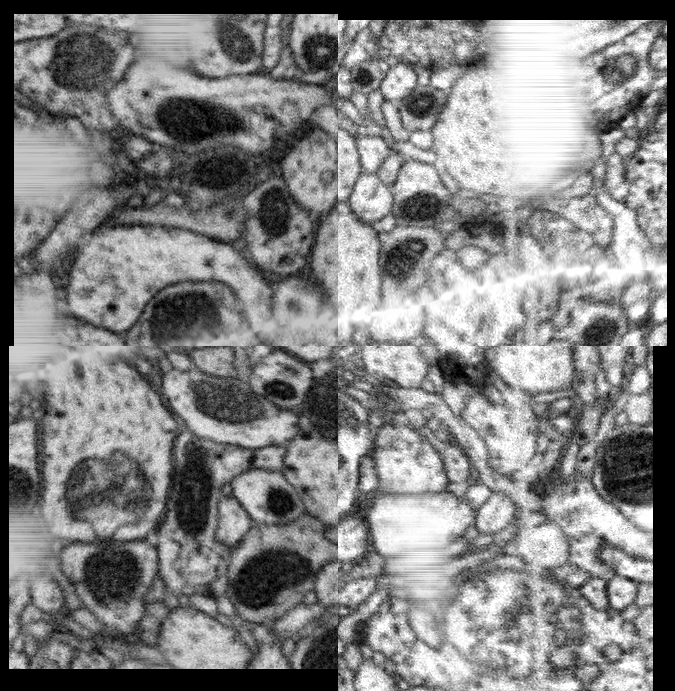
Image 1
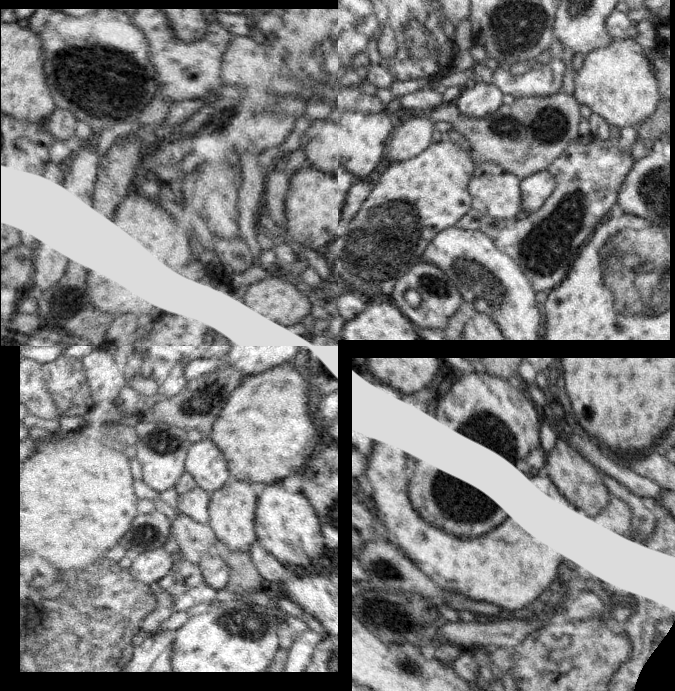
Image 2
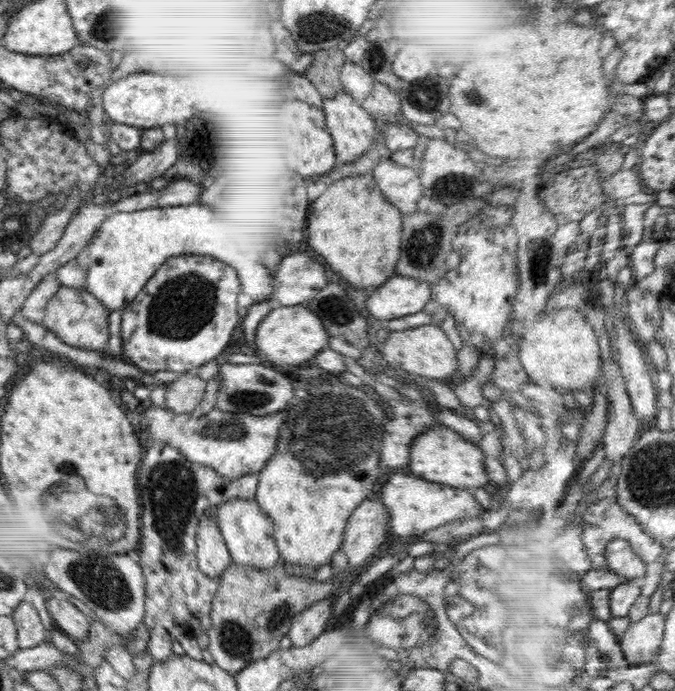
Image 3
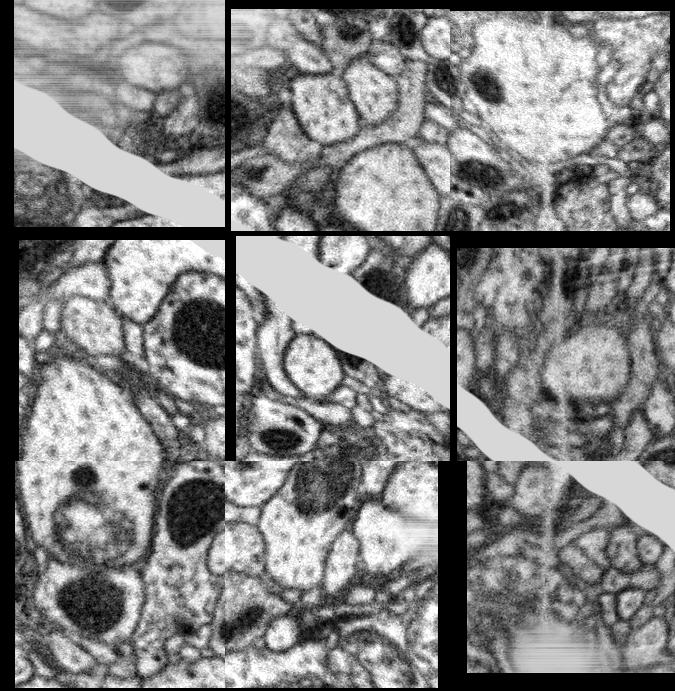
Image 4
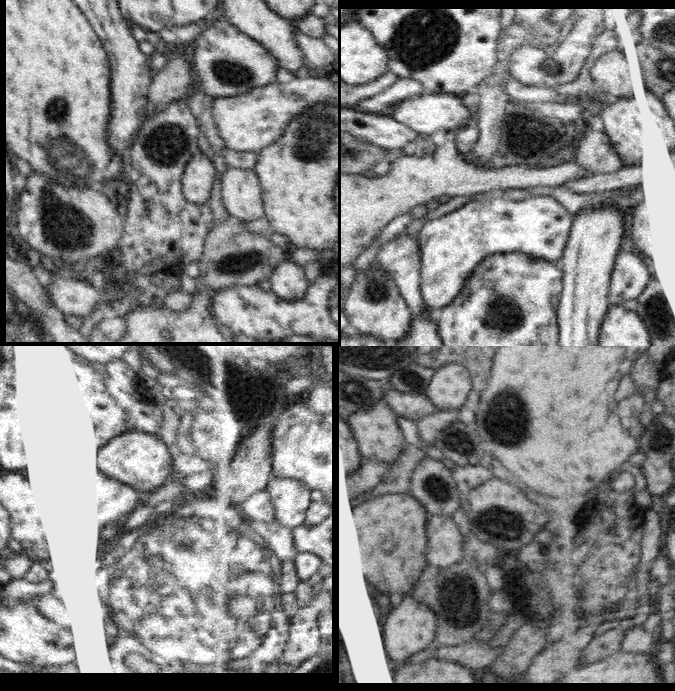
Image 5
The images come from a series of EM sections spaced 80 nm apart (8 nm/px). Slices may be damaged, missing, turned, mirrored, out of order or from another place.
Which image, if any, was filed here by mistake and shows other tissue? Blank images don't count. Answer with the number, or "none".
none

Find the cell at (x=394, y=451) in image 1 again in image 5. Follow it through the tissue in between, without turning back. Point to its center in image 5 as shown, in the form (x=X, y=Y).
(x=138, y=458)

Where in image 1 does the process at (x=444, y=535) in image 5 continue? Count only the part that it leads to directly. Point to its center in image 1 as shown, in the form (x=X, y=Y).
(x=369, y=198)

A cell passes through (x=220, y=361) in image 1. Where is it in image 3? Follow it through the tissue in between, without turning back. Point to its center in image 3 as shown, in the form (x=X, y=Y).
(x=185, y=394)

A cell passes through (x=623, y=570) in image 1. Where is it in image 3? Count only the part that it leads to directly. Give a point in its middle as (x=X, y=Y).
(x=621, y=557)

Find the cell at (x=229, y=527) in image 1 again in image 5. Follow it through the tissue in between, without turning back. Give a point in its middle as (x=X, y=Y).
(x=198, y=181)

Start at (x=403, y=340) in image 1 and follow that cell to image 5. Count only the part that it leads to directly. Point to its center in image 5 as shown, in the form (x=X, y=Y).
(x=410, y=627)

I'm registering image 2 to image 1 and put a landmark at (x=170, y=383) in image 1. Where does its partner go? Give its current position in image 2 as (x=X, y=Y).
(x=547, y=363)

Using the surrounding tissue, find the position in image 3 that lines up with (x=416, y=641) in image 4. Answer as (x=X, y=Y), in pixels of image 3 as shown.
(x=450, y=596)

